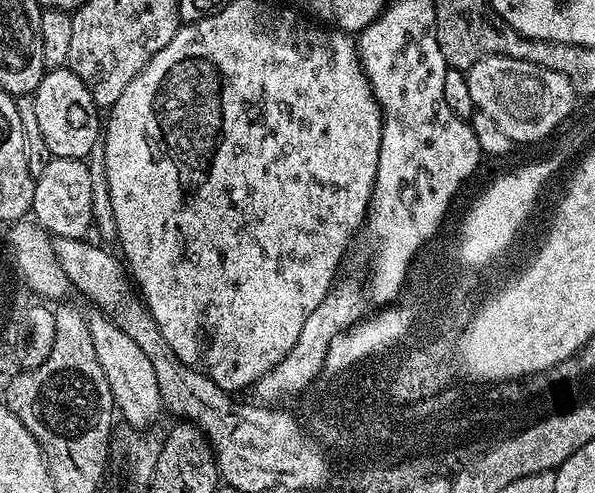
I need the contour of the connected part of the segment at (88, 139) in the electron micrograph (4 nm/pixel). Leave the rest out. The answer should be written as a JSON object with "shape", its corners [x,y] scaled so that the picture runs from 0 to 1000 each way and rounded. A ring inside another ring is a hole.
{"shape":[[[82,138],[76,152],[66,162],[62,181],[52,193],[59,211],[59,235],[66,260],[72,266],[72,284],[79,290],[84,314],[91,320],[133,320],[148,323],[153,310],[166,292],[173,272],[173,239],[166,229],[166,217],[160,203],[153,203],[153,187],[146,187],[146,170],[126,154],[126,146],[114,138]]]}

